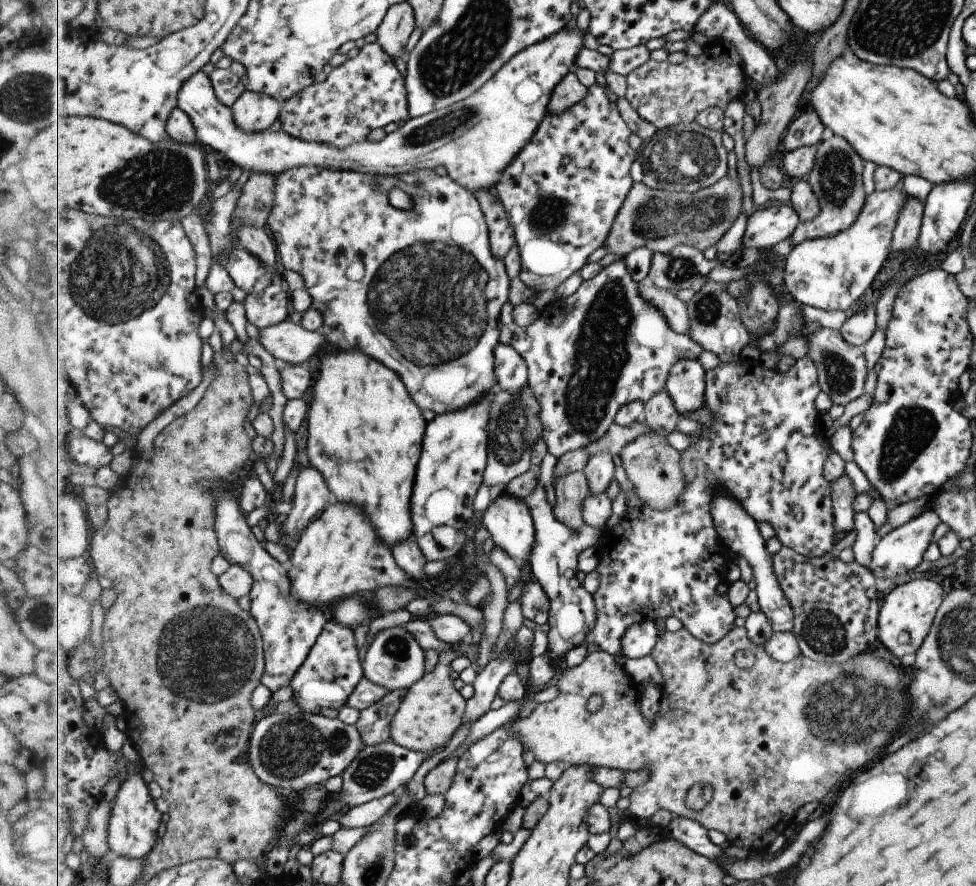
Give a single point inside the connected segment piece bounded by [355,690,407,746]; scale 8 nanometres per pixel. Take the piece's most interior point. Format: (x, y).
(373, 723)

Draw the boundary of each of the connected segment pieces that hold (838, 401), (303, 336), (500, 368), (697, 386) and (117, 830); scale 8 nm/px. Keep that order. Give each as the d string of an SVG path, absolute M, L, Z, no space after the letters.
M821 327L810 338L809 356L815 360L818 384L821 391L829 396L831 403L844 407L849 401L863 393L866 379L865 360L861 347L853 347L842 340L838 330Z
M289 319L264 329L259 341L275 359L305 366L329 342L323 332L311 331Z
M499 344L494 351L498 386L503 391L519 395L530 380L527 362L511 344Z
M683 357L676 363L666 383L666 389L681 414L699 410L705 403L706 371L697 359Z
M138 771L129 772L128 780L122 784L117 799L113 802L108 829L108 846L112 856L145 859L159 842L157 838L159 839L163 814L155 808L155 800L151 798L151 792Z

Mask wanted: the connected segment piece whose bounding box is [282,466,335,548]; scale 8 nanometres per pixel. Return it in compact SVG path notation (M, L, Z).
M311 466L303 469L298 476L296 482L296 490L292 502L292 508L287 516L286 522L282 527L285 536L283 536L283 546L294 548L298 543L304 531L315 521L319 516L319 512L325 512L327 508L333 503L335 496L328 490L325 478Z

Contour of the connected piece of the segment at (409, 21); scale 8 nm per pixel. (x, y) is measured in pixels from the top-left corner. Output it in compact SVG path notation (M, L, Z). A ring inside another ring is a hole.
M408 1L397 4L387 12L386 19L378 29L378 44L381 44L391 57L403 57L405 44L409 42L415 28L413 6Z

